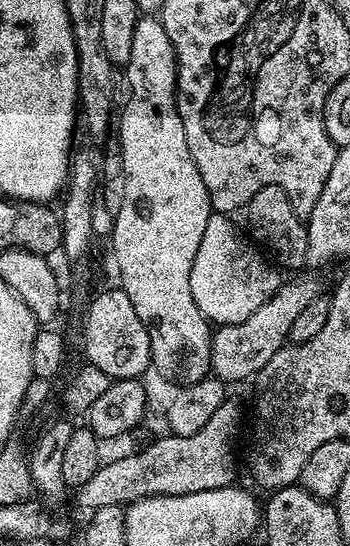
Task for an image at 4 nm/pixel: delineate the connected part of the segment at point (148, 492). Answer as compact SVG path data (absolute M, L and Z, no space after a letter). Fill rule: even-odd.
M228 399L213 413L208 424L200 432L181 437L180 435L164 435L151 442L145 449L135 455L127 455L115 459L109 463L104 462L85 483L77 489L78 503L87 508L87 511L94 511L107 505L129 505L138 499L147 496L157 495L193 495L205 491L212 491L215 488L230 486L235 477L235 449L241 429L241 411L233 399Z

